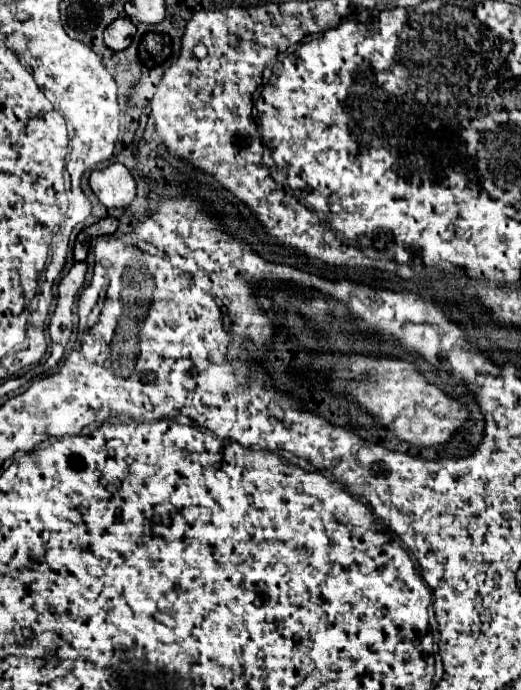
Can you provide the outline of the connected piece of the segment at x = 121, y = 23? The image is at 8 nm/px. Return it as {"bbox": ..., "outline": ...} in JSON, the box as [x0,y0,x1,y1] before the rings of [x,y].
{"bbox":[104,17,136,51],"outline":[[[124,17],[124,19],[116,19],[114,23],[110,23],[104,31],[104,43],[112,49],[112,51],[122,51],[130,45],[132,37],[136,33],[136,25]]]}

